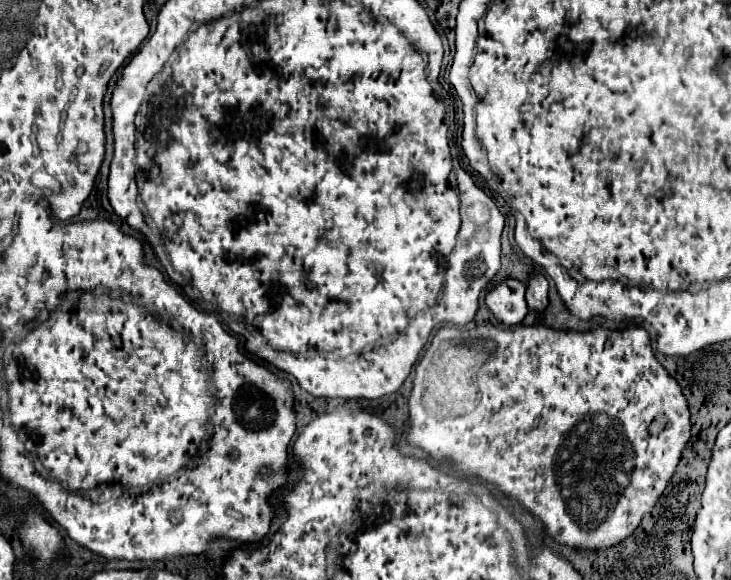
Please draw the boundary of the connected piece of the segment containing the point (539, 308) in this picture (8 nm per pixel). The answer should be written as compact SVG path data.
M532 275L526 291L526 301L528 309L542 313L548 305L548 281L544 275Z

